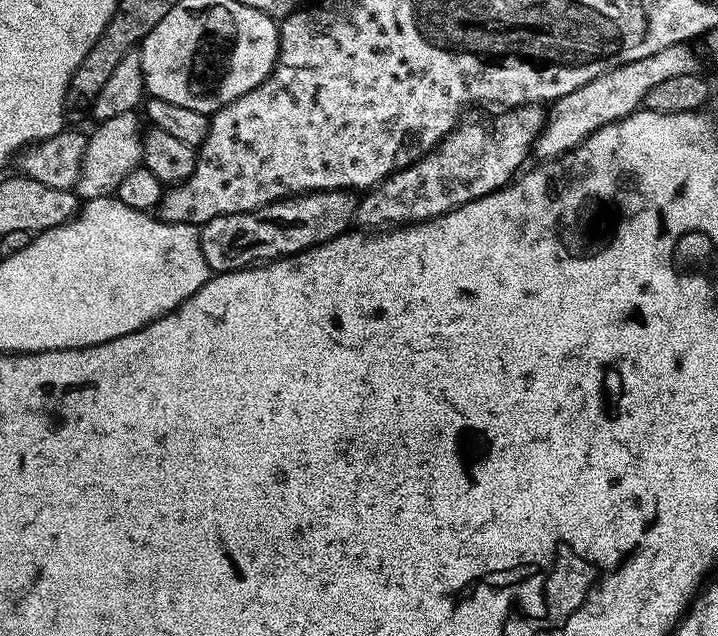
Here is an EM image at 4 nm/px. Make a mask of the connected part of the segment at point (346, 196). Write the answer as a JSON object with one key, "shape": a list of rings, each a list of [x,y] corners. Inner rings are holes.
{"shape":[[[352,190],[305,192],[303,196],[275,200],[257,212],[226,214],[206,222],[199,229],[200,245],[213,273],[237,272],[261,262],[295,256],[315,244],[345,235],[353,227],[357,205],[357,193]]]}

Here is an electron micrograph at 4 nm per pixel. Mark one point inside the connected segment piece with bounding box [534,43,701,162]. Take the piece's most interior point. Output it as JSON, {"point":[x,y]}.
{"point":[620,92]}

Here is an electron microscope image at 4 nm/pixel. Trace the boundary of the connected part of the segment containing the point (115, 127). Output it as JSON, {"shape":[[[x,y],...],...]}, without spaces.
{"shape":[[[136,112],[118,114],[118,118],[106,118],[99,121],[95,125],[96,129],[90,132],[82,170],[74,189],[81,201],[87,202],[94,198],[102,198],[103,196],[115,194],[122,182],[122,178],[126,178],[126,174],[133,172],[135,168],[141,167],[144,159],[144,132],[142,131],[142,127],[140,128],[139,119],[141,120],[141,117]]]}

